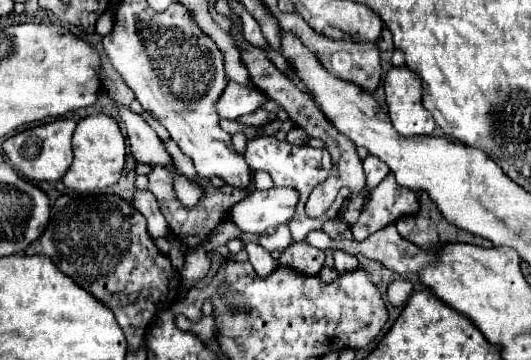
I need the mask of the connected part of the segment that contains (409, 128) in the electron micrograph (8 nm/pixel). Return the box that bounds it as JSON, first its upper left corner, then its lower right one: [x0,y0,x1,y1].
[385,67,435,135]

